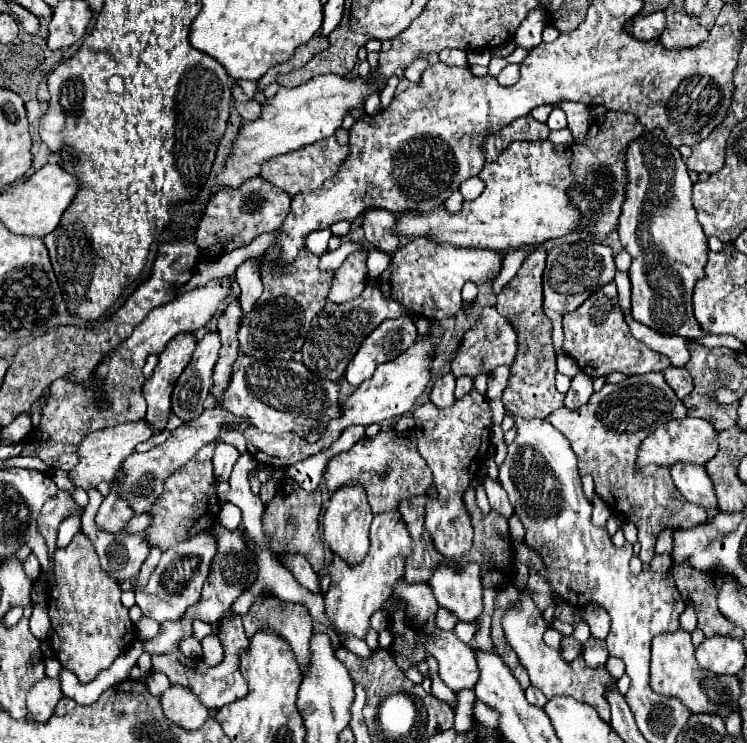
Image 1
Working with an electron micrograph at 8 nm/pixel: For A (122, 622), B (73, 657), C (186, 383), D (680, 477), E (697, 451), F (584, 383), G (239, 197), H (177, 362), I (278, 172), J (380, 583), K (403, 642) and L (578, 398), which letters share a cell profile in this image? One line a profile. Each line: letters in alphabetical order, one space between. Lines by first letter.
A B
C
D
E
F L
G
H
I
J
K

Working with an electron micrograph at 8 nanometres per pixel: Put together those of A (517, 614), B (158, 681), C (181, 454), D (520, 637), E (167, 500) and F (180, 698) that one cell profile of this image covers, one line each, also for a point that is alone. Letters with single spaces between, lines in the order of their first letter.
A D
B
C
E
F

